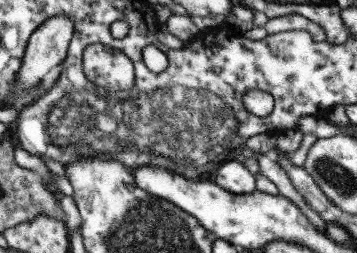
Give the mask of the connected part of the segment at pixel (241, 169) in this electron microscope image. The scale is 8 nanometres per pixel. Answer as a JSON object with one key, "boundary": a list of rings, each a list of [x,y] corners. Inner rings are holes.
{"boundary":[[[234,159],[221,164],[216,171],[215,184],[235,194],[251,194],[256,191],[256,177],[243,164]]]}

